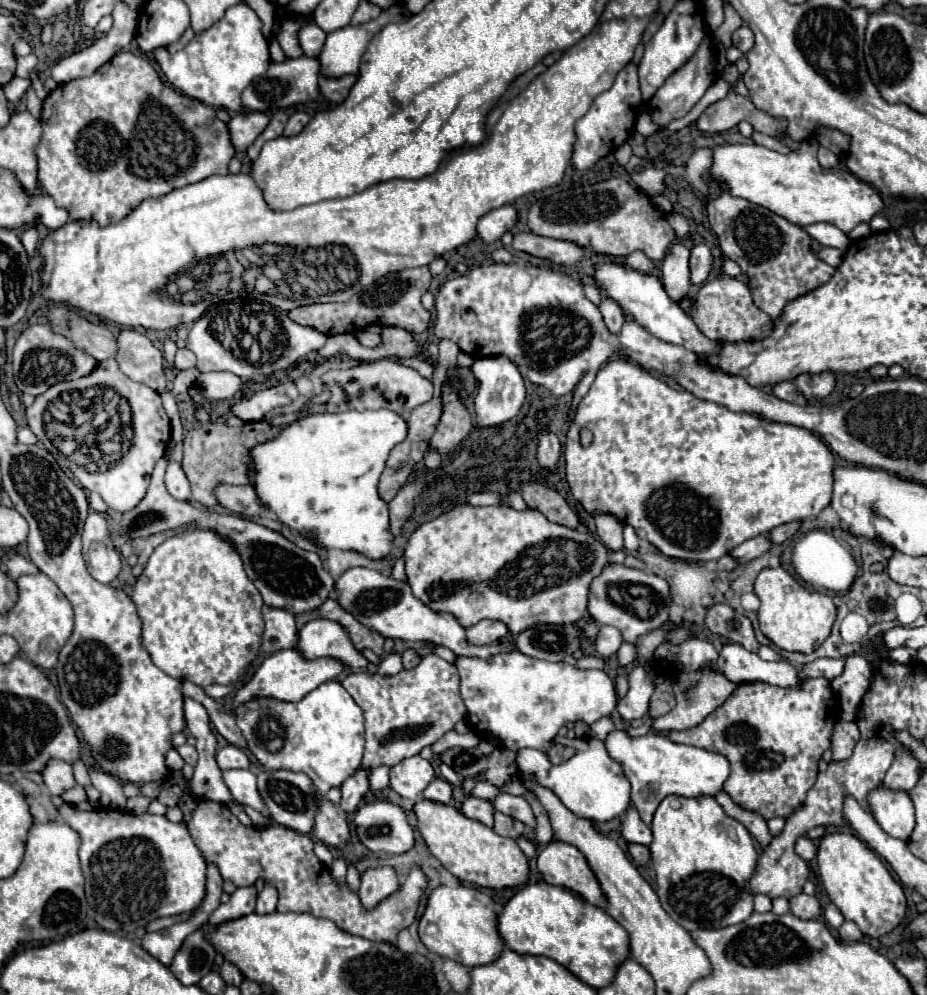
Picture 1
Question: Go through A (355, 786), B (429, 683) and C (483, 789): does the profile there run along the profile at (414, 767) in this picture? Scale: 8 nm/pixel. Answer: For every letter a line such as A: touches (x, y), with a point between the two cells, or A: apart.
A: apart
B: touches (404, 758)
C: apart

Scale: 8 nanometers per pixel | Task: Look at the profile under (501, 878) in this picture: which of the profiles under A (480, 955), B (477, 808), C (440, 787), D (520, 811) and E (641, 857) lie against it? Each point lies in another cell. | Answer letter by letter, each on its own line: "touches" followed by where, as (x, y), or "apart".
A: touches (474, 885)
B: touches (475, 820)
C: touches (434, 801)
D: apart
E: apart

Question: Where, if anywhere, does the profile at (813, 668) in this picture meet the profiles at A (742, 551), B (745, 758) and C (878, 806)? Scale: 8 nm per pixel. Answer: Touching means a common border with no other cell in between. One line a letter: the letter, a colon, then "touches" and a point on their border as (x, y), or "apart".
A: apart
B: touches (817, 677)
C: apart

